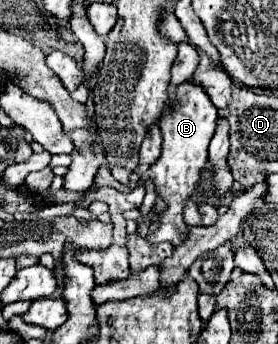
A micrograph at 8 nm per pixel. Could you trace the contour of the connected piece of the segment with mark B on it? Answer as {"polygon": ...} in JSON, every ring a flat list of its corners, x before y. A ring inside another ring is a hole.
{"polygon":[[184,82,184,84,176,86,174,98,178,100,176,106,168,108,158,124,162,130,162,136,164,136,162,156,144,174,146,178,150,178,154,182,154,190,166,202,166,210,158,212,158,214,150,212,150,214,142,216,138,220,136,232,142,238,148,238,150,242,170,242,172,246,178,246,186,240,186,236,190,232,190,226,184,222,184,206,194,196,196,186,200,182,200,174,206,168,208,144,214,136,214,124,216,124,218,116,216,116,214,104,210,102,210,98,206,98,206,92,192,82],[152,218,158,218,158,228,154,232,150,232]]}

